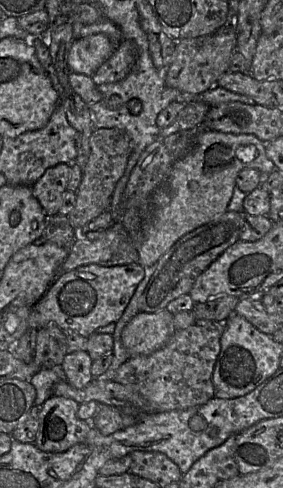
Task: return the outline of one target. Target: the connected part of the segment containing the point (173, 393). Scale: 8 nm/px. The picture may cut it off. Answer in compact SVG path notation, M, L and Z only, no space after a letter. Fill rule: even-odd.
M198 322L173 333L168 342L149 355L130 357L117 370L113 381L146 398L153 412L184 410L205 404L215 396L213 372L221 350L225 322Z

